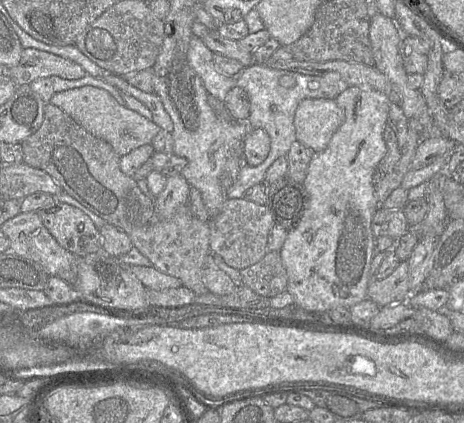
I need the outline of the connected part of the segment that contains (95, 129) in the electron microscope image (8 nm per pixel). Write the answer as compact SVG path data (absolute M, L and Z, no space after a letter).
M83 86L54 93L49 102L59 107L93 136L109 143L119 157L140 146L151 144L161 130L153 121L120 105L108 92L97 87Z

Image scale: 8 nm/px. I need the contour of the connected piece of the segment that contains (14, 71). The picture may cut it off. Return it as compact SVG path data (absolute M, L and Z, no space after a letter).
M23 48L18 65L6 69L6 73L17 86L27 86L36 79L51 76L74 80L86 75L80 65L35 48Z

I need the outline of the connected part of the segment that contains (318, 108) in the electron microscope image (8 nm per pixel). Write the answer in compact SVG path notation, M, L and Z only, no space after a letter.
M304 99L294 116L296 140L314 153L322 152L343 120L335 100Z

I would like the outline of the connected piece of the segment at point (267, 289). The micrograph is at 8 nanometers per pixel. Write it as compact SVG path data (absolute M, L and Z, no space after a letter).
M267 251L257 263L240 270L242 282L257 294L273 298L285 291L288 276L280 251Z

